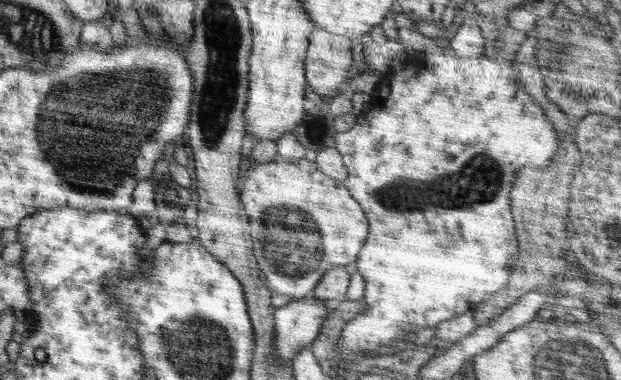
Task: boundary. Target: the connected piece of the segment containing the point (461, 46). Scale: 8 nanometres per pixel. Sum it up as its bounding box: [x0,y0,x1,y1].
[450,16,485,59]

